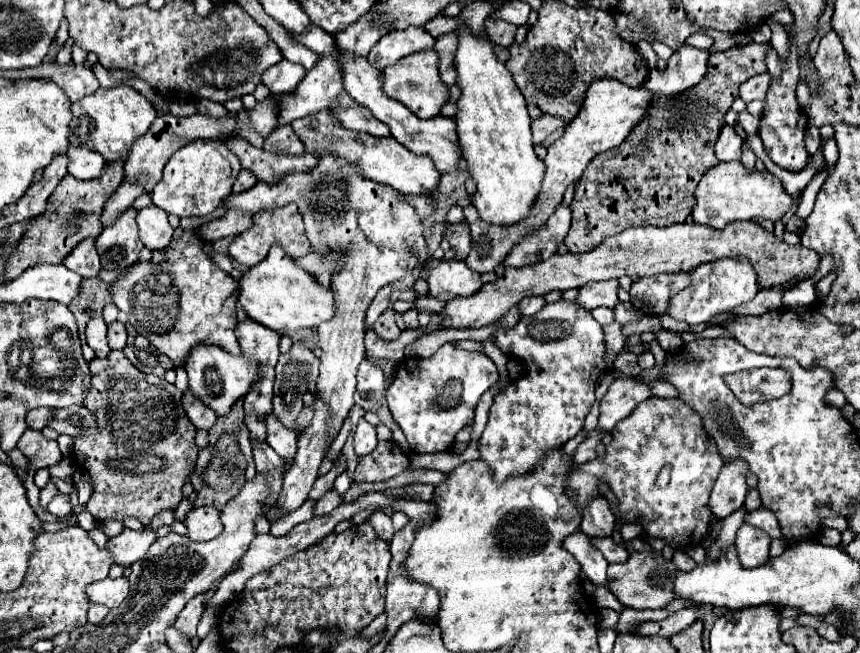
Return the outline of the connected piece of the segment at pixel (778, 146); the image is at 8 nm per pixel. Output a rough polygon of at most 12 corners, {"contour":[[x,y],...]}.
{"contour":[[798,55],[772,79],[760,117],[766,155],[788,171],[808,161],[796,103]]}

